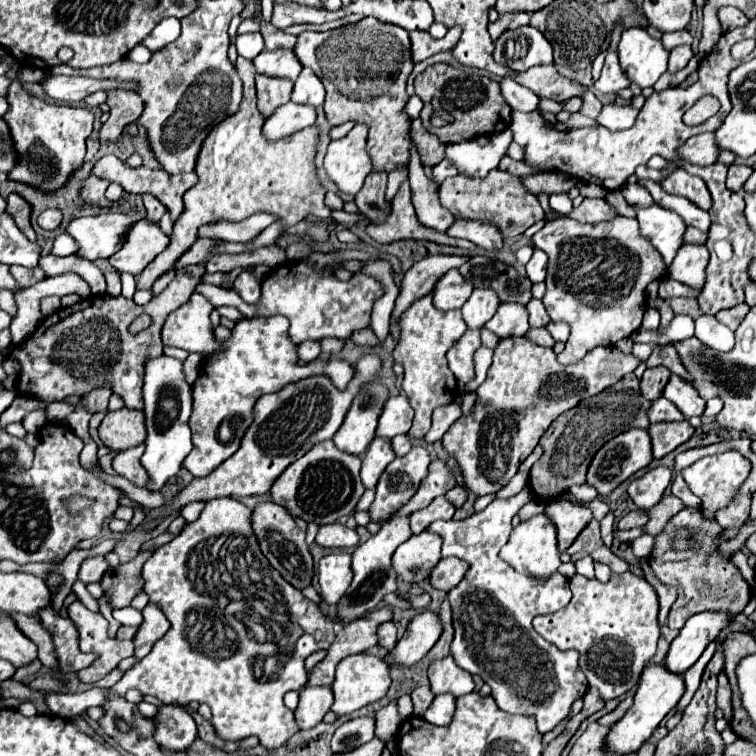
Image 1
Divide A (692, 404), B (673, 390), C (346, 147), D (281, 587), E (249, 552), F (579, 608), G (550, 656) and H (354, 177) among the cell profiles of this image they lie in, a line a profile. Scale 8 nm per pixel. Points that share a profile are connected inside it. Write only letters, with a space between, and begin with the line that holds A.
A B
C H
D E
F
G

